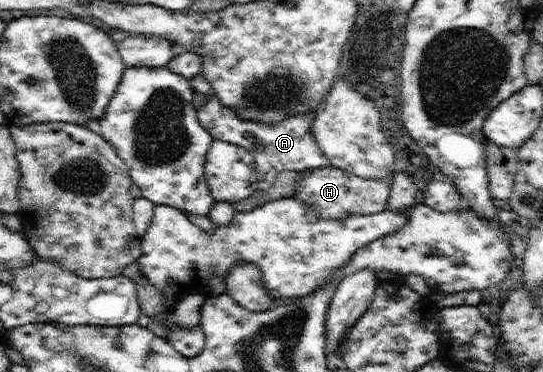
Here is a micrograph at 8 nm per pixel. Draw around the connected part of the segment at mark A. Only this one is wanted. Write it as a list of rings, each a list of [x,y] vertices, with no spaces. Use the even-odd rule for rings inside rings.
[[[201,73],[191,78],[190,82],[195,91],[207,97],[207,102],[197,109],[197,118],[202,127],[206,128],[206,131],[213,139],[233,143],[250,151],[255,159],[256,175],[258,175],[258,187],[260,190],[270,188],[276,181],[280,171],[302,172],[322,167],[331,167],[331,163],[314,141],[314,136],[311,132],[312,120],[314,119],[316,109],[304,115],[293,115],[280,123],[273,123],[272,125],[258,121],[245,121],[245,119],[240,119],[233,109],[224,107],[218,101],[215,101],[215,91]]]

